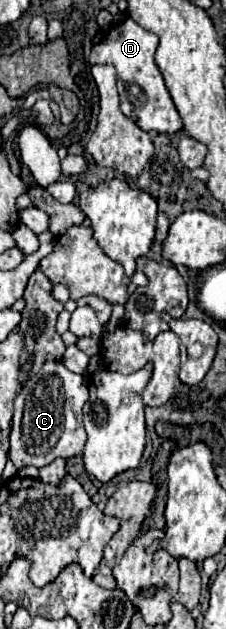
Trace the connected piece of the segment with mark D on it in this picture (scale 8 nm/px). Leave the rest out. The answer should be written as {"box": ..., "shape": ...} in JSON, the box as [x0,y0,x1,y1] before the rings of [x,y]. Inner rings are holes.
{"box":[91,16,183,134],"shape":[[[123,16],[121,22],[109,26],[107,34],[91,50],[91,64],[111,64],[117,68],[117,92],[121,98],[121,110],[127,118],[139,124],[149,134],[175,134],[183,128],[181,116],[169,96],[169,90],[163,82],[163,76],[155,64],[155,50],[159,38],[143,30],[131,16]]]}

